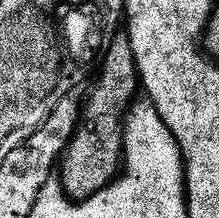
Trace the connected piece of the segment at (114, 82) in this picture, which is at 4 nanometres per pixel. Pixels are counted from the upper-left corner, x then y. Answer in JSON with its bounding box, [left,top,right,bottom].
[60,31,139,199]

